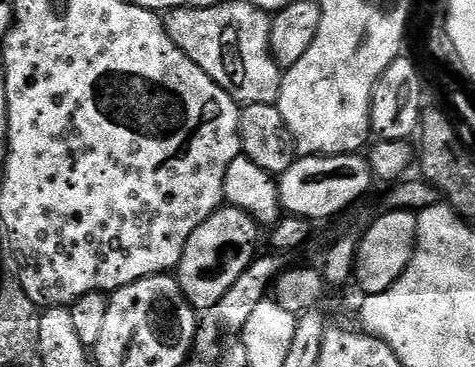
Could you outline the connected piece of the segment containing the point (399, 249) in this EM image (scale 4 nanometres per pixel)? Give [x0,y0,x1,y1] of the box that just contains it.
[352,208,417,296]

